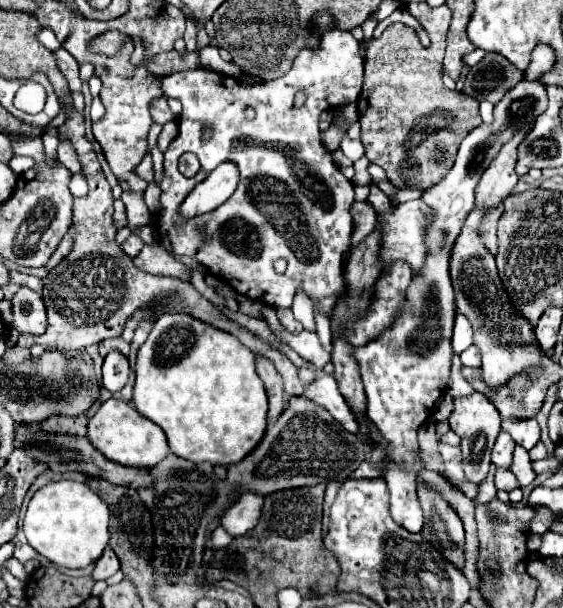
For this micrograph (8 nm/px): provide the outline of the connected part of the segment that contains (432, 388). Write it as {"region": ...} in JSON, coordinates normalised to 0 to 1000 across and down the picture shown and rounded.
{"region":[[[929,132],[879,174],[879,201],[872,207],[854,204],[826,224],[801,283],[751,322],[755,336],[769,345],[769,362],[755,375],[758,424],[751,444],[730,457],[723,503],[716,507],[716,516],[709,516],[709,530],[702,530],[680,556],[666,556],[666,563],[623,576],[623,586],[638,595],[648,632],[652,684],[687,727],[680,780],[694,813],[694,852],[726,875],[748,875],[751,868],[751,842],[737,809],[741,776],[751,770],[751,760],[741,750],[741,707],[758,694],[766,668],[773,668],[790,645],[805,589],[801,549],[808,530],[808,484],[798,457],[801,405],[822,375],[822,359],[844,342],[844,306],[858,280],[865,280],[890,240],[908,230],[922,211],[947,204],[964,181],[972,181],[968,141]]]}

